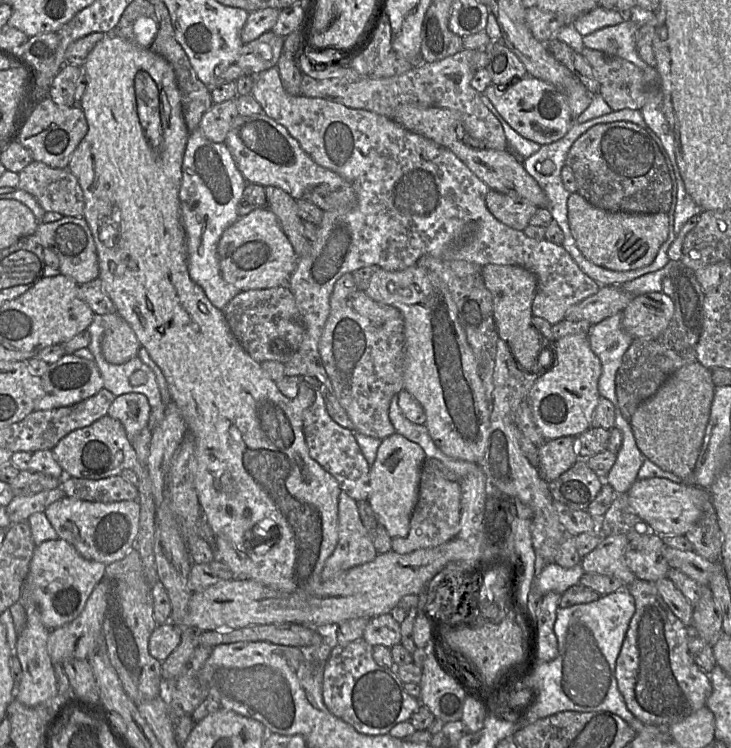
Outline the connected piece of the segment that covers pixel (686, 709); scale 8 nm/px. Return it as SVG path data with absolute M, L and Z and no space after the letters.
M635 579L625 585L635 600L635 613L616 660L615 676L628 710L641 722L670 726L706 706L712 691L709 674L693 660L688 650L689 628L677 618L658 593L654 583Z

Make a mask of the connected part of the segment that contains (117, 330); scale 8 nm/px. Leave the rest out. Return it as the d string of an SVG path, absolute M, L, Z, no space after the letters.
M121 316L105 330L101 340L102 355L111 364L123 364L138 356L141 346L135 332Z

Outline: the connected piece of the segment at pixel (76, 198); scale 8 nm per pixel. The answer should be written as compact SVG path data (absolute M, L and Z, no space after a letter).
M33 160L18 175L18 188L34 196L45 212L84 216L83 191L68 167L52 168Z

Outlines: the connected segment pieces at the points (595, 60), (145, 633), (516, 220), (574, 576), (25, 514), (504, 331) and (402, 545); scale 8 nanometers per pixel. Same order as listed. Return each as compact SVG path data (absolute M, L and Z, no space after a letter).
M584 47L582 57L591 66L593 75L600 85L599 95L612 111L623 109L641 110L649 98L661 93L661 78L655 67L637 67L619 57Z
M131 549L127 555L106 566L104 581L107 585L107 613L102 627L109 660L121 684L135 704L159 696L161 662L149 652L149 639L158 623L153 616L151 586L147 582L141 556Z
M492 189L486 194L485 203L499 222L519 231L524 231L527 225L530 225L529 220L538 209L527 200Z
M550 562L535 576L535 587L541 595L551 591L561 595L569 587L579 584L584 573L581 562L572 568L563 568L555 562Z
M60 487L42 491L32 496L14 496L6 507L6 512L11 524L26 521L30 515L37 512L45 512L53 502L66 496Z
M496 264L482 266L481 274L493 297L493 317L499 338L512 348L515 359L524 368L534 370L543 349L539 331L531 323L532 302L537 290L535 275L520 266Z
M423 464L417 504L410 519L406 537L392 538L391 551L408 554L419 549L434 548L457 537L461 519L461 488L459 481L442 477L429 464Z

